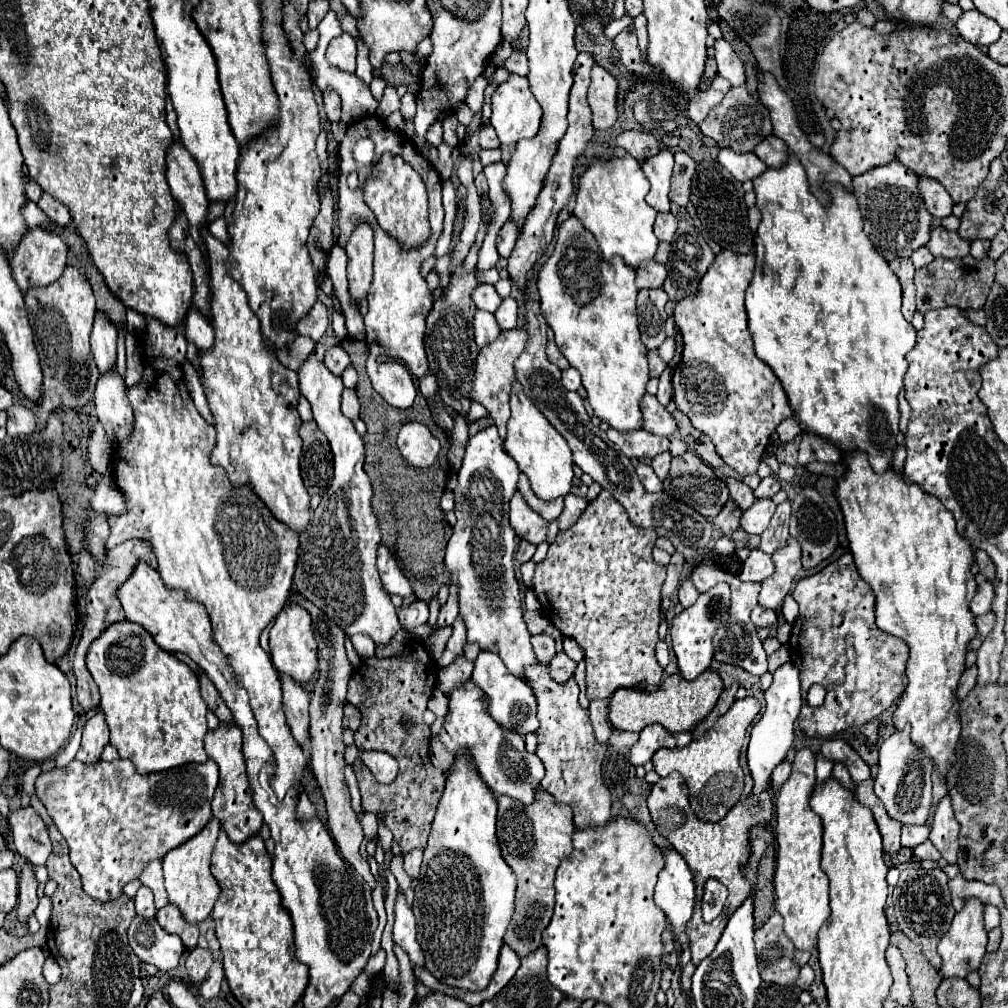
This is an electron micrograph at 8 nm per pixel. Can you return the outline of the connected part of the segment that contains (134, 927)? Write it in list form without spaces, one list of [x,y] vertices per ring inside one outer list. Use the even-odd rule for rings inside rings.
[[[135,916],[129,924],[129,946],[141,962],[153,964],[159,970],[173,970],[179,964],[185,946],[177,934],[165,932],[157,920]]]

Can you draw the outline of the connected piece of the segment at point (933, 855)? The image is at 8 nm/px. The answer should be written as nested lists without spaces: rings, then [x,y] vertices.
[[[925,840],[925,842],[919,844],[917,848],[913,848],[913,854],[915,854],[917,858],[921,858],[921,860],[939,860],[939,858],[941,858],[939,850],[931,844],[931,840]]]

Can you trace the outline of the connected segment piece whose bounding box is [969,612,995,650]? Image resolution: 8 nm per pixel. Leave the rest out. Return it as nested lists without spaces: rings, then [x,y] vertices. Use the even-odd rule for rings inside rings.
[[[987,612],[987,614],[983,614],[983,616],[977,616],[977,618],[975,618],[977,638],[973,638],[973,640],[971,640],[971,644],[969,644],[969,648],[971,648],[971,650],[975,650],[975,648],[979,648],[979,646],[981,646],[981,642],[985,640],[985,636],[991,632],[993,624],[995,624],[995,614],[993,614],[993,612]]]

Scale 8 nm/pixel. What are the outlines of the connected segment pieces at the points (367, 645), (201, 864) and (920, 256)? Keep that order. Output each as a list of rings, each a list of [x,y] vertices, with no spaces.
[[[357,634],[351,638],[355,650],[361,654],[361,656],[373,656],[375,654],[375,644],[373,640],[369,640],[365,634]]]
[[[213,818],[205,826],[205,830],[201,830],[197,836],[193,836],[193,840],[187,840],[185,844],[173,848],[173,852],[167,852],[163,856],[163,876],[165,876],[165,888],[169,892],[169,902],[179,906],[183,916],[191,924],[199,924],[211,914],[215,900],[221,892],[221,888],[217,886],[217,880],[211,876],[211,870],[209,870],[211,852],[215,848],[219,830],[221,830],[221,820]]]
[[[919,248],[911,254],[911,260],[913,260],[915,268],[921,268],[921,266],[927,266],[929,262],[933,262],[933,254],[927,248]]]

